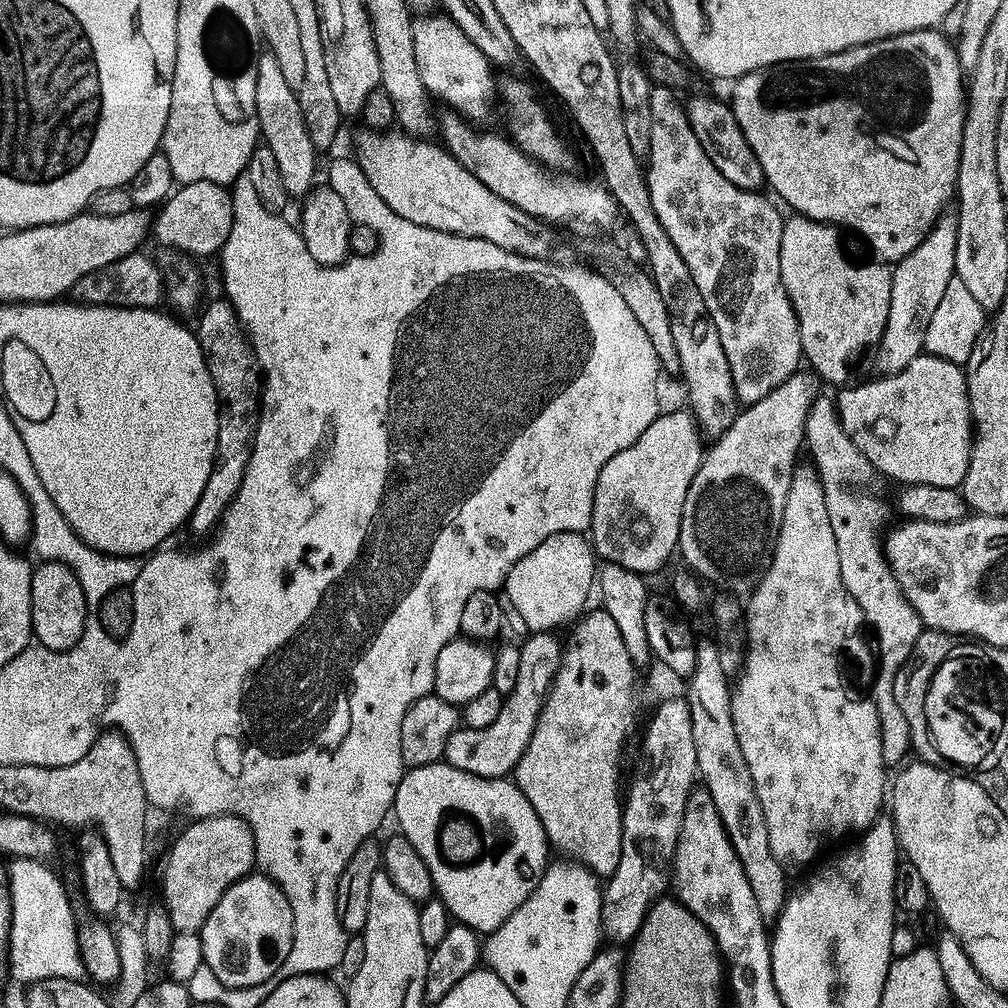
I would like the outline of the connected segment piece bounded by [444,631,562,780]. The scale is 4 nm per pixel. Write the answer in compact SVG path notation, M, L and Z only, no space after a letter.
M555 631L534 632L527 637L528 641L523 641L520 644L522 674L518 674L518 686L514 686L512 693L503 697L504 705L501 708L498 720L491 723L486 729L470 729L465 726L457 728L454 734L450 734L450 738L446 742L446 750L444 751L446 763L458 770L466 770L466 774L474 774L491 780L498 780L515 773L516 764L522 758L526 746L530 746L530 738L534 734L534 726L540 717L544 699L547 698L556 677L556 672L560 669L562 640L559 640L556 636L559 635Z

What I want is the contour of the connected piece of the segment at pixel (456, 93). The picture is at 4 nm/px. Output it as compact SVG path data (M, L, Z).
M425 14L413 19L412 29L414 30L414 62L418 62L418 74L422 74L422 82L426 90L437 101L441 100L453 113L463 116L469 122L484 120L492 112L492 103L498 100L498 80L492 77L494 68L487 60L486 54L478 50L477 46L471 42L459 29L454 21L444 14Z

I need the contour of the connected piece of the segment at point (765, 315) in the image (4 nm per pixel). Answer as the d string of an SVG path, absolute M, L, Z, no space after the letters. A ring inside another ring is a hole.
M653 87L650 98L650 154L646 161L646 179L648 181L648 193L650 202L654 206L654 214L658 214L658 222L662 222L662 230L670 234L670 242L678 246L678 254L682 254L682 262L686 262L690 270L690 278L694 278L694 286L698 286L698 294L702 294L702 302L706 302L706 310L710 310L710 318L714 326L718 326L718 334L722 338L722 350L726 350L726 358L730 362L730 370L736 387L736 398L741 405L747 406L766 398L770 390L782 386L792 377L802 364L802 342L800 341L800 327L794 306L788 297L786 286L782 282L782 266L780 255L782 254L782 230L784 229L785 217L767 200L760 196L759 191L748 192L744 188L734 186L730 178L722 178L722 173L710 158L706 158L706 150L698 146L698 138L694 138L694 130L688 121L688 114L683 103L676 101L677 93L670 88Z

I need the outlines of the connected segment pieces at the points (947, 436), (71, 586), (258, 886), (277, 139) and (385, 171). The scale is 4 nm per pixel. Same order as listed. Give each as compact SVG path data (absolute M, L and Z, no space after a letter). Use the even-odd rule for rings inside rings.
M921 354L906 366L906 370L898 370L898 374L889 376L881 375L880 380L872 380L869 384L856 384L844 386L834 399L836 415L840 417L840 426L848 432L848 437L855 442L858 450L872 463L873 469L884 476L889 476L892 480L897 480L897 485L905 484L925 484L926 486L938 486L939 488L959 489L966 478L966 470L970 466L970 454L972 453L972 442L974 439L974 429L972 427L972 411L970 410L970 398L968 397L968 377L965 369L961 365L943 360L931 354Z
M57 560L37 563L32 569L30 602L35 643L46 646L52 652L68 652L80 641L90 613L80 577L70 570L70 566Z
M249 874L243 876L238 882L234 882L230 890L226 890L226 894L218 898L218 906L210 910L210 918L206 918L199 934L204 951L204 963L214 970L214 974L226 987L258 986L258 982L273 979L282 962L286 962L294 938L294 914L280 885L275 884L270 877L263 874Z
M264 50L260 54L255 103L259 135L270 150L270 154L274 154L274 162L278 162L279 183L290 195L298 198L306 197L317 183L318 150L314 142L310 142L310 130L306 130L306 118L302 118L302 106L297 89L288 85L278 66L278 58L271 50Z
M363 130L356 136L355 159L370 186L402 218L423 228L466 238L482 238L532 260L546 260L556 248L557 229L531 216L510 201L498 198L489 187L459 164L439 143L401 134L396 130Z

